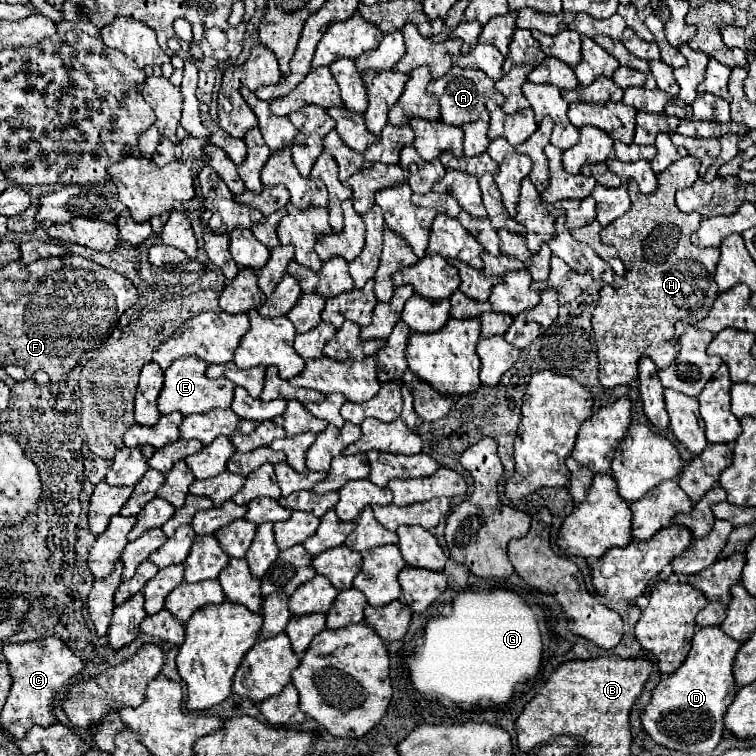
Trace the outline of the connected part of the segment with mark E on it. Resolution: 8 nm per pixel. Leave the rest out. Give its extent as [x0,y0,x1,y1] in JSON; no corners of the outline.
[157,356,235,414]

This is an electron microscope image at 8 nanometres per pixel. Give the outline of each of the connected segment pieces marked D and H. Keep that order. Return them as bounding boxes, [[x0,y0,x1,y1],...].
[[641,626,739,754],[593,156,719,388]]

